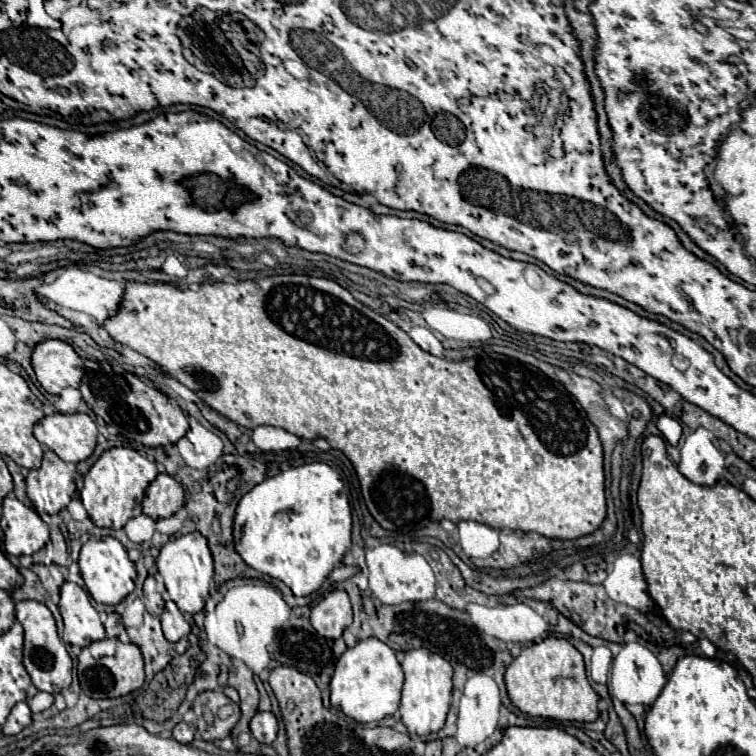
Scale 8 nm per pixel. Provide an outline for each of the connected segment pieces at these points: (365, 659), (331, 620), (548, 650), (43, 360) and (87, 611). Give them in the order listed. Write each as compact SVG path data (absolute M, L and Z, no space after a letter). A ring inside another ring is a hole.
M380 639L358 641L352 649L346 649L334 669L330 681L330 703L344 715L358 723L372 723L396 713L400 705L400 689L404 683L402 667L396 659L394 649L390 649Z
M332 591L310 611L310 623L318 635L326 639L342 637L342 631L352 623L352 607L346 591Z
M548 637L522 649L506 669L506 689L510 701L528 715L552 717L558 721L596 721L598 695L590 687L580 651L566 639Z
M58 339L36 343L32 369L40 385L52 395L58 395L64 387L78 387L82 379L82 359L68 343Z
M64 583L60 589L60 603L58 603L62 621L64 621L64 635L62 639L70 645L86 647L96 639L104 639L104 625L98 617L98 611L92 607L88 595L76 583Z

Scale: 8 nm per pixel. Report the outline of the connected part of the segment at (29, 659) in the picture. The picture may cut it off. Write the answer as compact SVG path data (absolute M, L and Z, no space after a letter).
M18 601L16 619L24 627L24 667L32 683L46 693L60 693L72 683L72 659L56 633L56 621L50 609L38 601Z

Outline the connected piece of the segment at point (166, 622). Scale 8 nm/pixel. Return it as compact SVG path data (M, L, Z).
M166 601L166 607L164 607L164 613L160 615L160 621L162 621L164 637L168 637L168 641L172 641L172 643L180 641L182 637L186 637L190 633L190 623L180 613L180 609L176 607L174 601Z

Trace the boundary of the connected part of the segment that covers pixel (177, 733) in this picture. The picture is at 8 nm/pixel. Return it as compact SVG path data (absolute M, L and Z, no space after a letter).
M182 721L182 723L178 723L178 725L172 729L172 733L174 733L174 739L176 739L176 741L180 741L180 743L190 743L190 741L194 739L194 735L196 735L196 727Z

